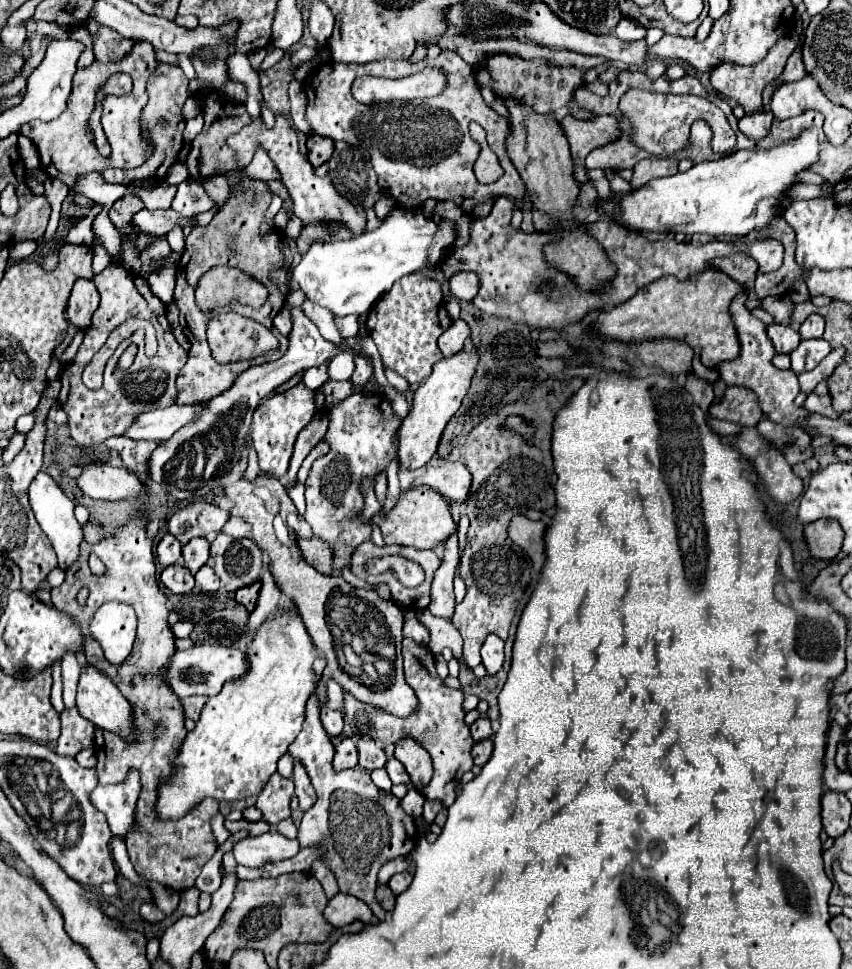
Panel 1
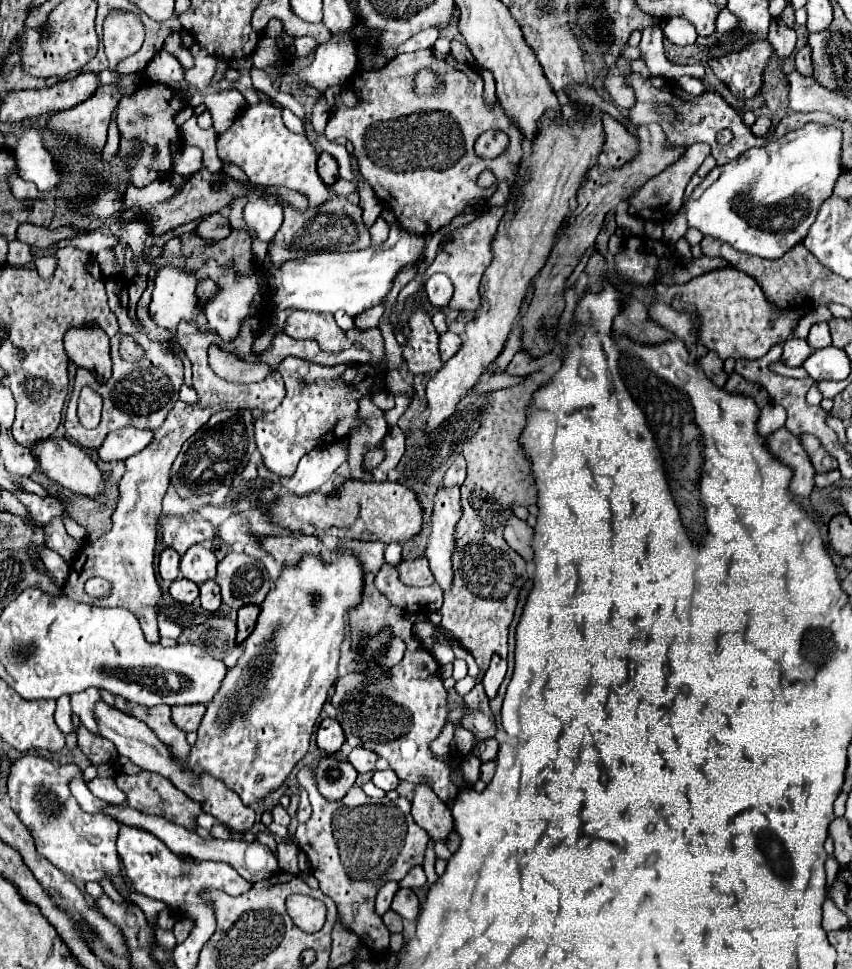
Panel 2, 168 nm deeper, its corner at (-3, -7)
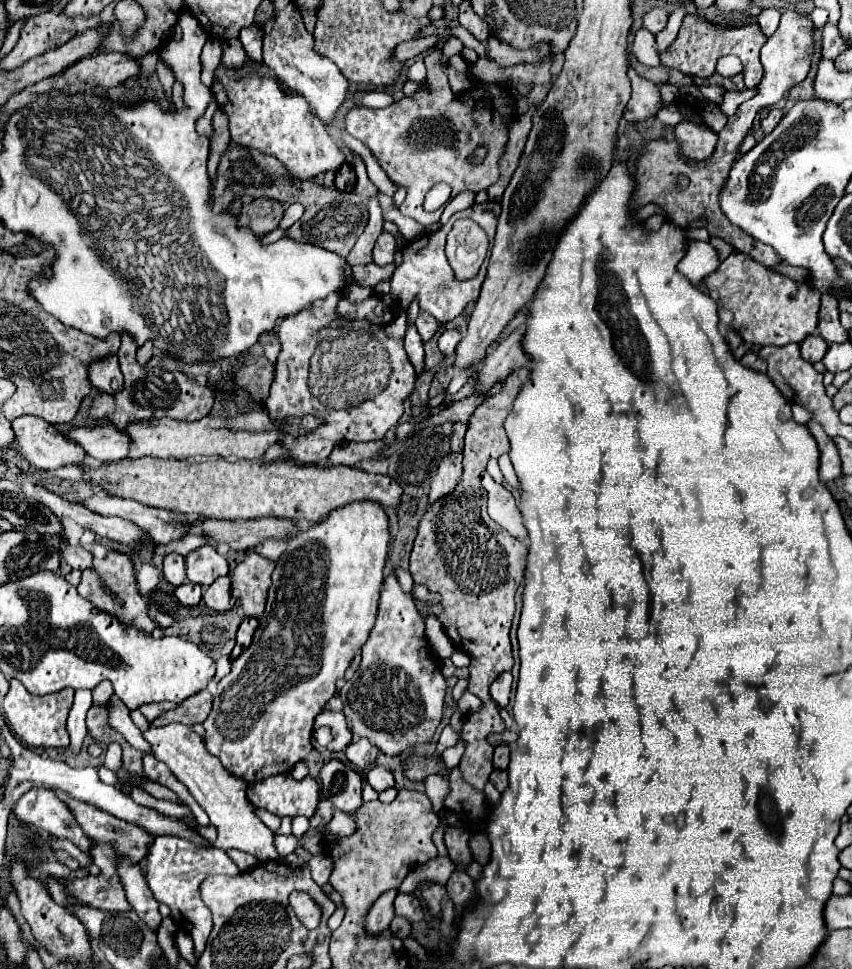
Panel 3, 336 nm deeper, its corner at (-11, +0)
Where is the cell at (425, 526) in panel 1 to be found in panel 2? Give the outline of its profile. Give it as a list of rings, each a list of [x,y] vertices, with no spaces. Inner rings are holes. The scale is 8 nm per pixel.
[[[349,479],[337,495],[331,497],[325,491],[315,491],[305,497],[283,495],[277,503],[261,505],[263,511],[271,513],[275,525],[287,527],[291,531],[301,531],[305,535],[333,535],[339,539],[359,539],[359,541],[381,541],[385,545],[397,541],[409,541],[423,529],[423,511],[415,491],[401,483],[363,483]]]

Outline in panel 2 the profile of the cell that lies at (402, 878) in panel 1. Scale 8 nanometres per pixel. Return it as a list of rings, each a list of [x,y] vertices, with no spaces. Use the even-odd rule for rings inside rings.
[[[399,889],[393,897],[393,905],[391,905],[393,911],[397,911],[401,917],[409,919],[409,921],[415,921],[417,913],[419,913],[419,901],[415,897],[415,893],[411,889]]]

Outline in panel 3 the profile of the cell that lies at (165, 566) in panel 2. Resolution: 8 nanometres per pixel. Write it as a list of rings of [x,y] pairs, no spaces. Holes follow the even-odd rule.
[[[179,554],[165,556],[163,576],[171,586],[181,586],[185,582],[185,560]]]

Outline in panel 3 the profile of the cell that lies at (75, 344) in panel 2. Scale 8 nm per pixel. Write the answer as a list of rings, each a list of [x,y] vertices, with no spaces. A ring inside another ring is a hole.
[[[109,356],[105,360],[95,362],[89,368],[89,378],[91,378],[91,384],[95,386],[97,392],[117,394],[119,390],[123,390],[123,374],[119,370],[117,356]]]

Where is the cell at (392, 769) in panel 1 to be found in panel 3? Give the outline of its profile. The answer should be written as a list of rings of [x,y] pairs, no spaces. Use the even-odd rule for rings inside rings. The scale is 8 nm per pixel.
[[[373,766],[373,768],[367,772],[367,782],[369,782],[377,792],[383,792],[383,790],[395,786],[393,774],[391,774],[387,768],[383,768],[383,766]]]

